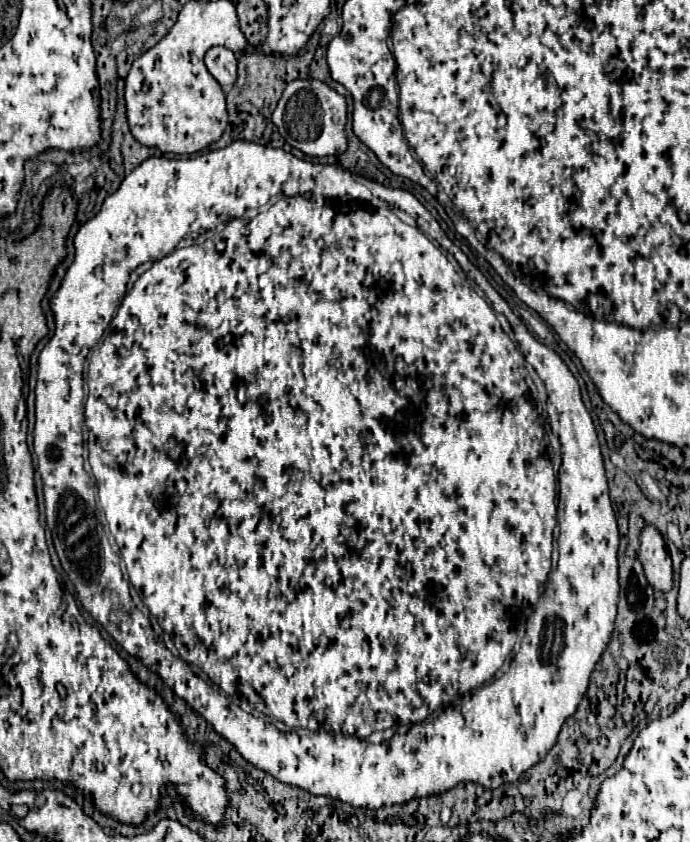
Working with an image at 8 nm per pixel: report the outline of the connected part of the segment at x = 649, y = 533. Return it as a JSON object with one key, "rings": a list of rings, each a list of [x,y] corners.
{"rings":[[[645,526],[641,532],[641,548],[639,560],[643,562],[643,570],[647,582],[661,592],[669,592],[673,588],[673,568],[671,556],[667,552],[665,540],[657,528]]]}

